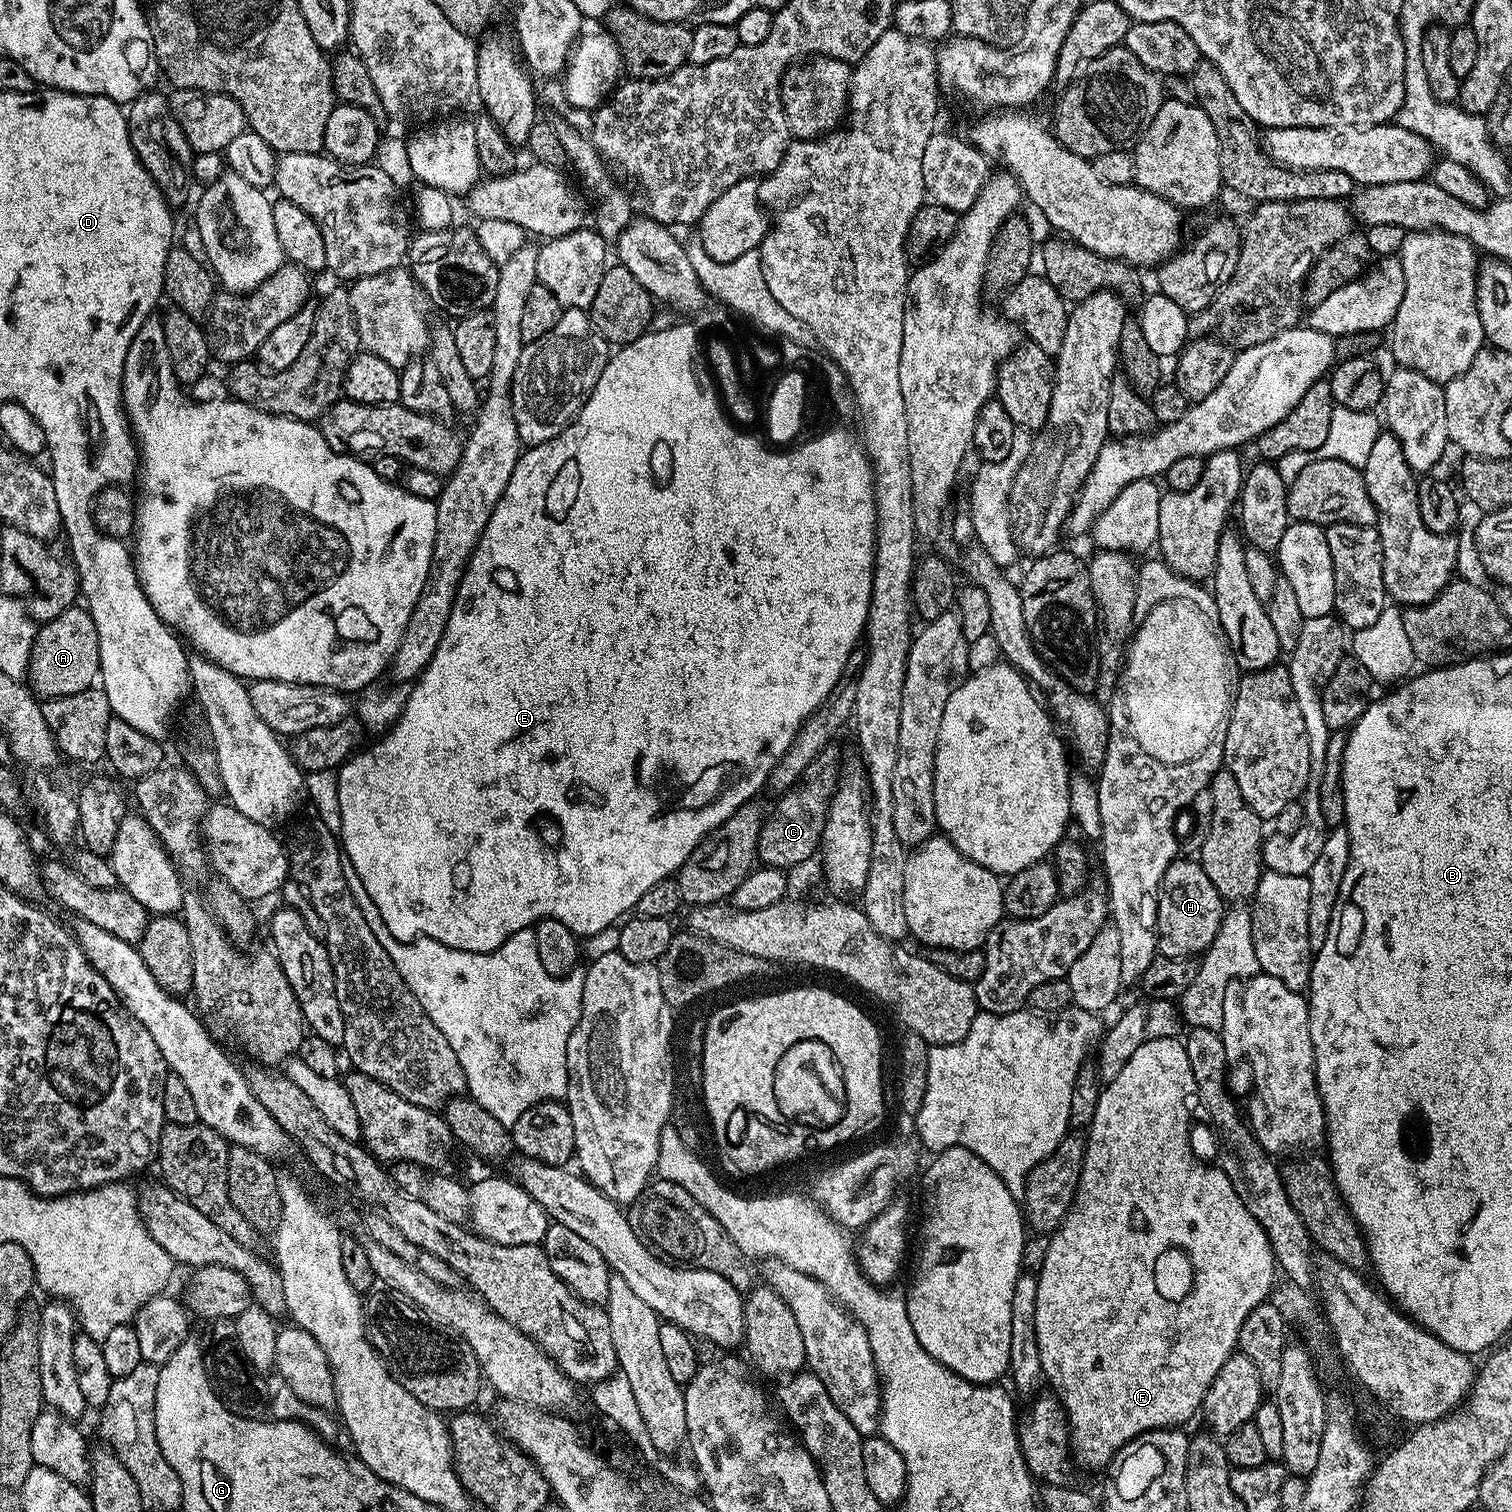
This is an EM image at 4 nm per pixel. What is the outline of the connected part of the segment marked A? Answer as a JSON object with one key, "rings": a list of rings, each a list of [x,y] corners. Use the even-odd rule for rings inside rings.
{"rings":[[[73,606],[62,610],[53,620],[39,625],[36,641],[32,643],[32,657],[28,662],[27,679],[37,697],[51,698],[78,694],[97,683],[100,670],[100,647],[94,618],[86,618],[87,607]]]}

